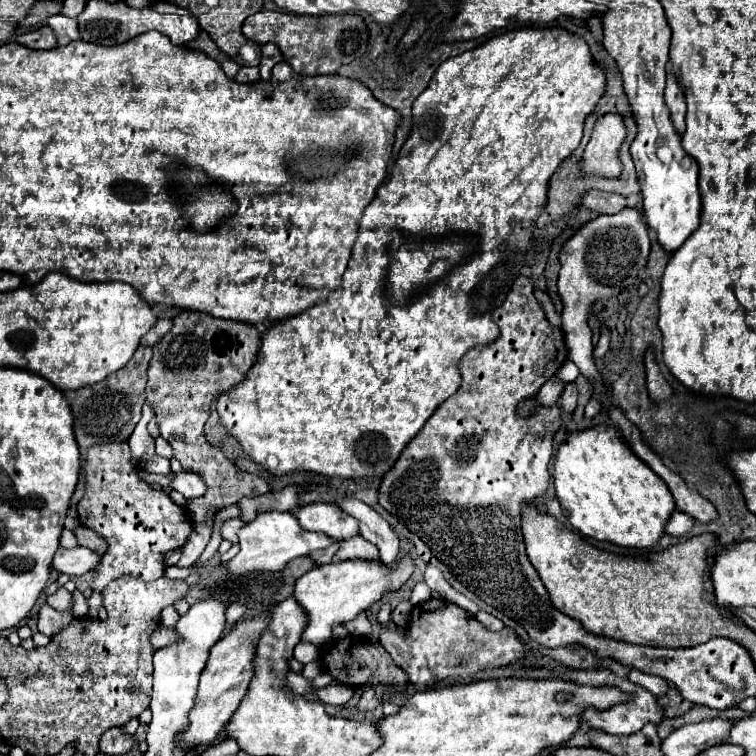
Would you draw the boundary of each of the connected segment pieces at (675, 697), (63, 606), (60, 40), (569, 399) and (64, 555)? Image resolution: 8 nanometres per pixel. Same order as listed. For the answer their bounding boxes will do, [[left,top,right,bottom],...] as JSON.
[[657,685,693,717],[47,587,71,611],[45,15,79,45],[559,383,577,413],[53,547,101,575]]

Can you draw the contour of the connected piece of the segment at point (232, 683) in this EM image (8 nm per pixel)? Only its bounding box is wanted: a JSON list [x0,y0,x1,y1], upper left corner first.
[177,611,267,749]

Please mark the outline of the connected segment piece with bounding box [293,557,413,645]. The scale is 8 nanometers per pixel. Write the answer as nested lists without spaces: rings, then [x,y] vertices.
[[[403,557],[397,569],[387,569],[377,561],[343,561],[343,563],[327,563],[313,567],[305,575],[301,575],[293,585],[293,599],[303,607],[307,615],[307,625],[301,633],[301,641],[309,641],[313,645],[323,645],[331,639],[331,629],[335,625],[343,625],[357,617],[357,613],[367,611],[375,601],[383,597],[385,591],[399,589],[413,573],[411,557]]]

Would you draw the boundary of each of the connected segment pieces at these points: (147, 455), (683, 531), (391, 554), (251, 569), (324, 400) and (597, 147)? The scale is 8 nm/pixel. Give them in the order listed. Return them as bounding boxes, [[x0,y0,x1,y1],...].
[[129,405,155,467],[665,511,695,537],[335,499,399,567],[225,511,333,581],[217,29,605,479],[583,113,625,177]]

